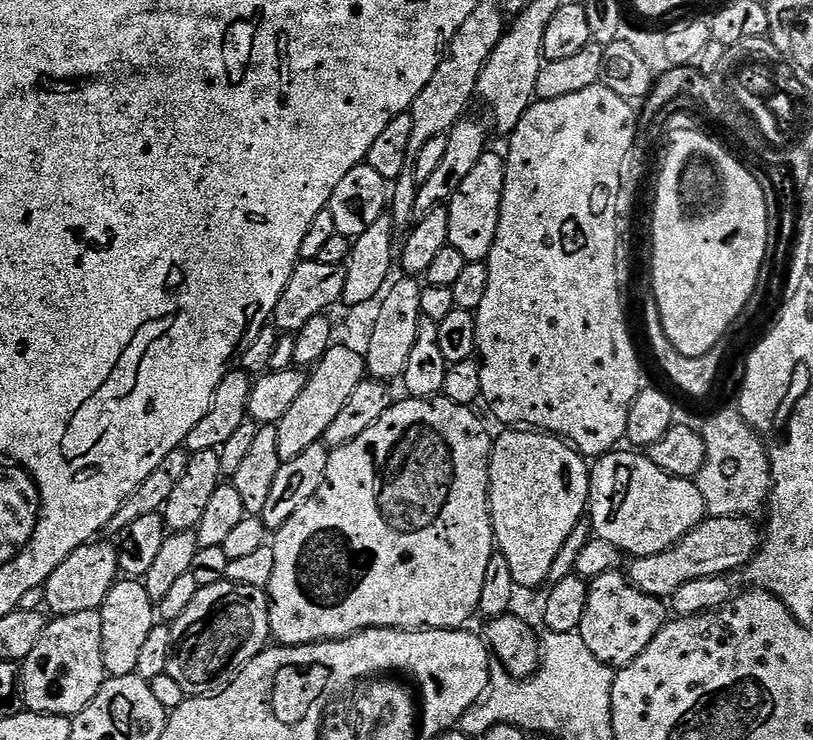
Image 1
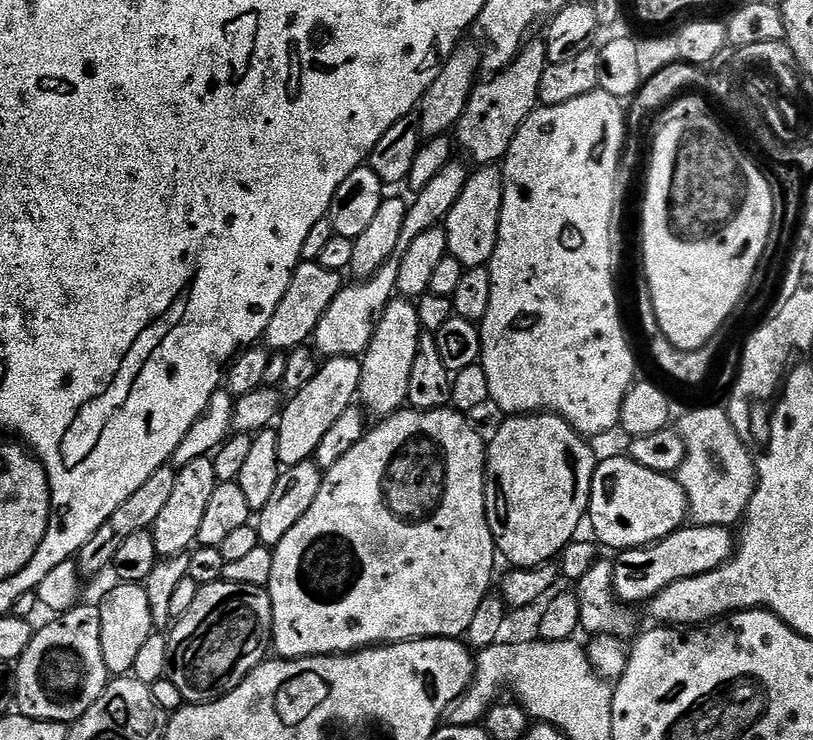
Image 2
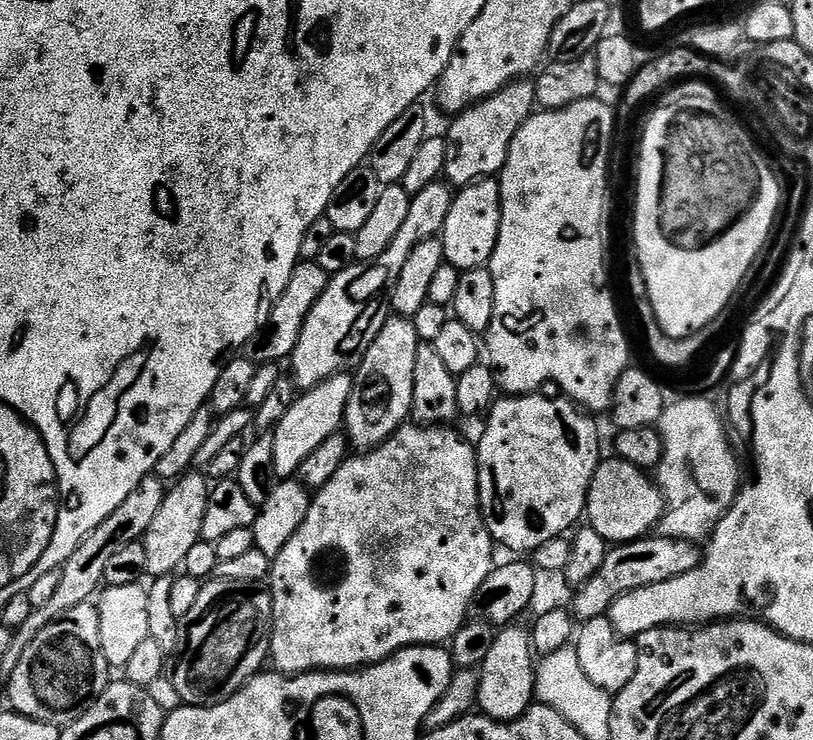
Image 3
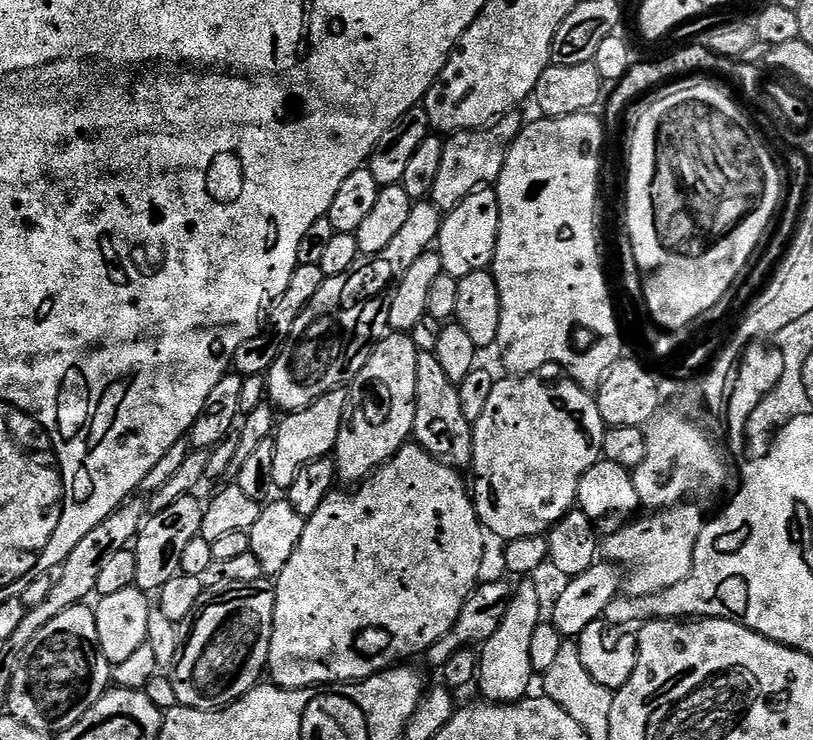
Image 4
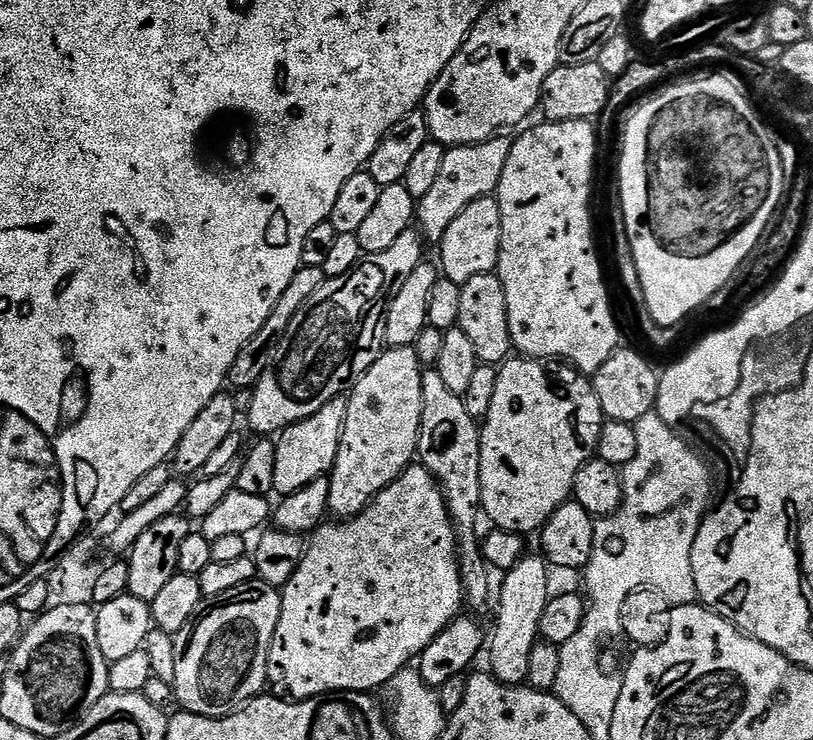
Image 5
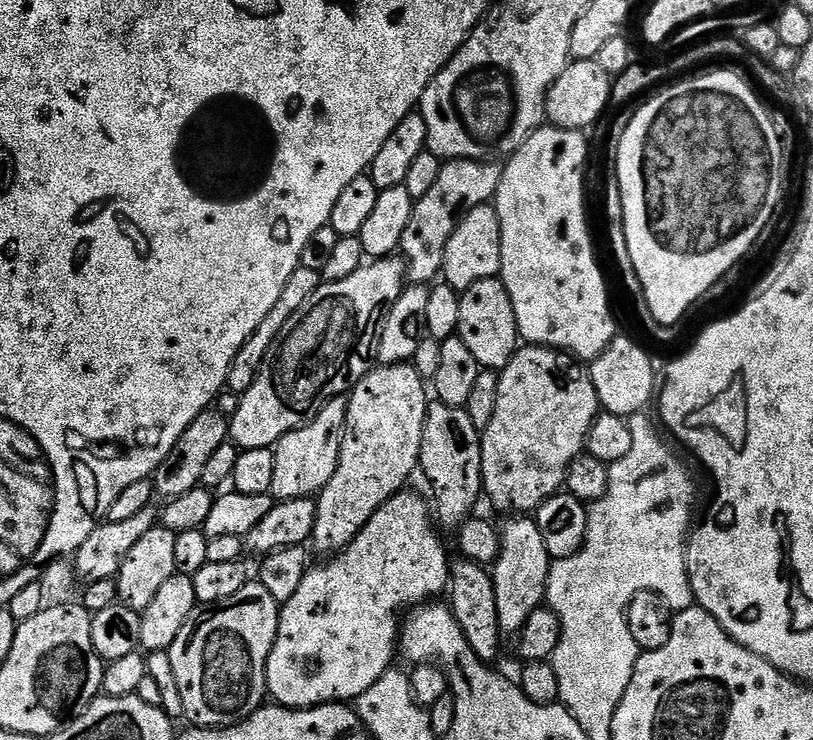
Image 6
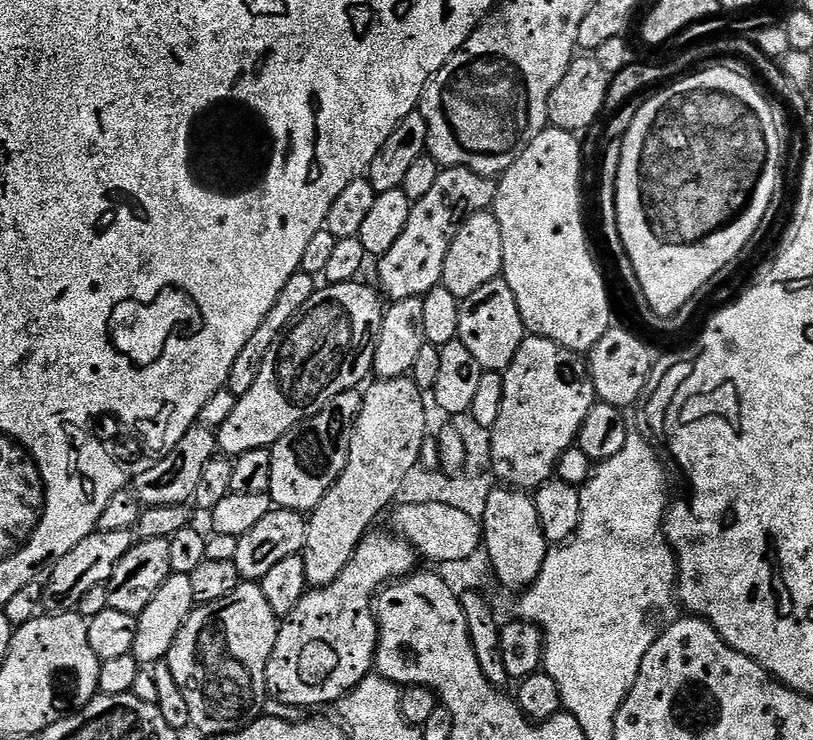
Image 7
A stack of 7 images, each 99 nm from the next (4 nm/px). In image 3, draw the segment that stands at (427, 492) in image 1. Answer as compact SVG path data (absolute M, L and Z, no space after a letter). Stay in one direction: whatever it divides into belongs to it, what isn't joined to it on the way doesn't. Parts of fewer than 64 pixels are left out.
M406 422L390 439L379 444L377 448L365 451L363 454L349 455L344 465L338 470L338 474L334 474L334 478L330 478L330 482L326 482L326 486L315 489L312 496L312 505L302 522L302 526L298 526L294 538L290 538L290 542L286 542L286 546L282 546L280 553L272 560L272 570L270 573L270 591L272 594L272 651L270 653L270 660L274 665L275 671L285 674L299 674L317 670L355 670L370 664L377 664L380 660L386 660L389 656L393 656L395 652L401 652L404 648L443 645L445 642L451 641L459 628L464 627L470 616L472 599L478 594L478 586L482 586L482 582L486 582L486 578L493 570L494 559L492 560L492 548L494 549L494 541L492 535L488 533L484 515L480 513L480 487L478 486L476 448L473 445L468 445L454 429L455 427L452 426L425 426L415 422Z

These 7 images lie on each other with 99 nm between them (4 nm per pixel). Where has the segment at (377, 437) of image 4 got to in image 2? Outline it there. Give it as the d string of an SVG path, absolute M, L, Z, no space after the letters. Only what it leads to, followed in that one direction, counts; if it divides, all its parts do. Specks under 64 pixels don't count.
M394 298L386 306L382 318L376 324L368 348L362 354L362 378L360 379L359 403L369 417L387 418L401 411L408 404L410 390L410 366L414 366L414 354L418 354L421 334L420 319L415 303L408 298Z

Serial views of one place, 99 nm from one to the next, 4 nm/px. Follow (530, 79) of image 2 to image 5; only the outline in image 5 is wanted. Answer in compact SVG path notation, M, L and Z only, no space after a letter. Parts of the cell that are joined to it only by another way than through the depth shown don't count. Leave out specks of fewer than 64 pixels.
M497 134L481 144L461 144L447 149L442 158L442 170L438 182L417 203L415 223L429 245L439 245L440 240L450 230L450 222L483 196L491 196L502 182L502 170L506 170L506 158L510 158L512 140L504 134Z

